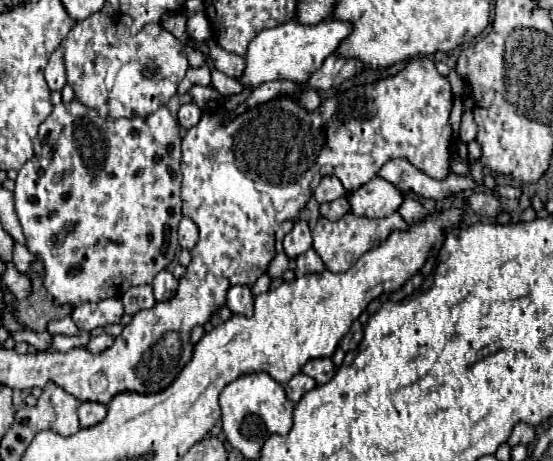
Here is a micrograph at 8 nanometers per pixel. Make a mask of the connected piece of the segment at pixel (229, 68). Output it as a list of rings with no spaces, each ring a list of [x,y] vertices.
[[[214,39],[208,41],[208,51],[210,51],[208,55],[210,55],[210,59],[214,61],[216,69],[220,69],[220,71],[228,75],[228,77],[238,77],[240,71],[242,71],[242,67],[245,67],[242,57],[220,49],[220,45],[216,45]]]

